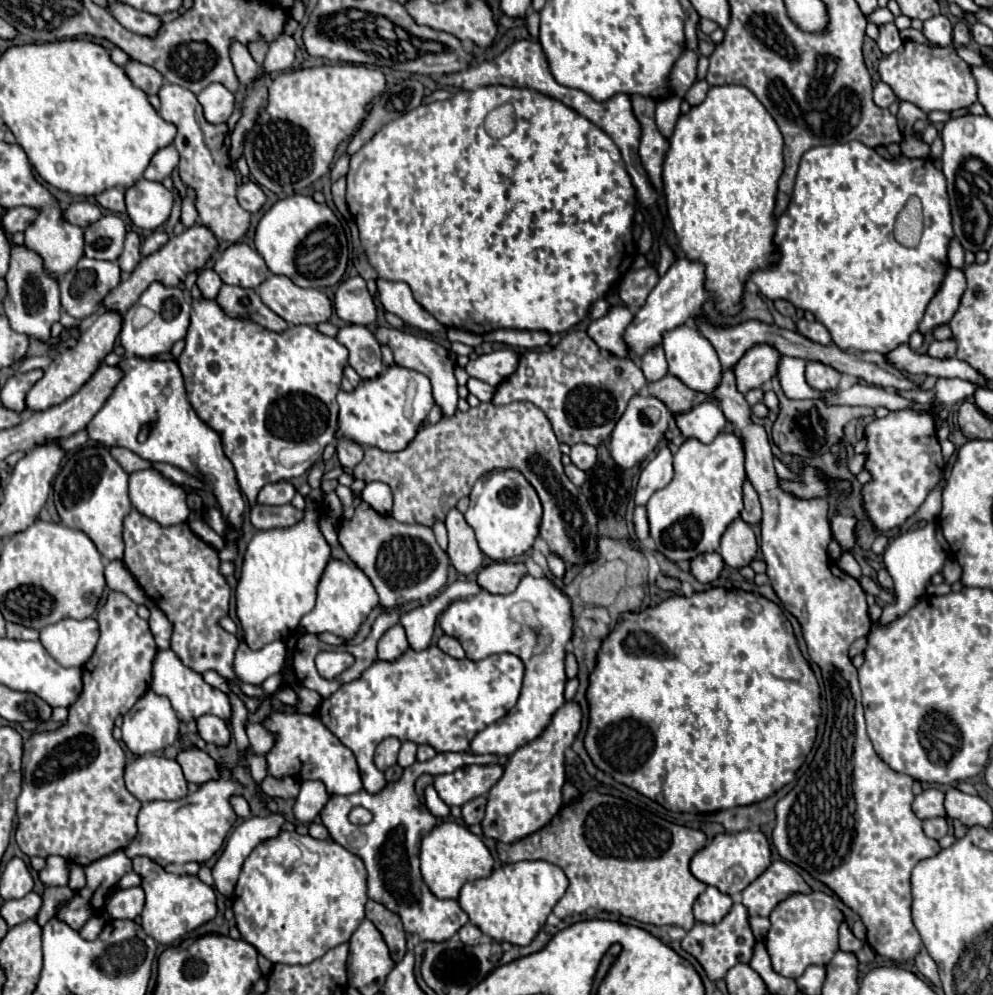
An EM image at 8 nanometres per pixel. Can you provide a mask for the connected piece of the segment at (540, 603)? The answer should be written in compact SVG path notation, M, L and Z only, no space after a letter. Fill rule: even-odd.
M525 574L515 592L507 596L491 596L491 602L488 602L488 595L482 594L484 591L451 602L451 606L441 614L439 626L445 634L455 636L461 642L467 658L471 660L481 660L497 652L509 652L519 656L525 664L525 678L517 704L509 710L509 714L487 726L471 742L473 754L507 756L519 746L535 740L551 722L555 710L565 702L563 690L567 678L563 668L567 644L573 640L573 612L571 598L545 576L535 578Z

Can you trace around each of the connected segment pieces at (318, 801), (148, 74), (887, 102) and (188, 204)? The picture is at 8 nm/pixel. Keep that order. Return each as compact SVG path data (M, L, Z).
M303 782L295 808L293 808L295 818L301 824L309 824L321 812L321 808L327 804L327 800L329 800L329 794L321 782Z
M133 60L133 62L129 62L129 64L125 66L125 72L127 72L127 76L131 78L131 82L133 82L137 88L141 88L143 92L147 92L149 96L159 94L161 86L163 86L163 76L161 76L155 68L145 66L145 64Z
M879 82L879 84L875 86L875 90L873 90L873 100L875 100L877 106L881 106L881 108L889 108L889 106L897 100L897 96L893 94L893 90L891 90L887 84Z
M191 192L187 194L187 198L183 200L183 206L181 206L181 224L185 228L191 228L197 220L197 210L193 206L193 198L191 198Z

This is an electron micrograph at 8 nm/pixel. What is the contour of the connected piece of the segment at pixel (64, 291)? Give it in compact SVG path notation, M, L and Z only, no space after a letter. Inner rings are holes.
M83 256L67 274L59 278L61 304L77 320L99 312L101 300L121 282L115 262Z

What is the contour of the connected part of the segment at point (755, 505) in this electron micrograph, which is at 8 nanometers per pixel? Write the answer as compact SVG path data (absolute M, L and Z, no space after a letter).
M747 480L745 486L743 486L743 494L745 494L745 508L743 508L743 512L741 512L741 518L743 518L747 524L759 524L763 510L761 510L757 492L755 492L755 488L751 486L749 480Z

